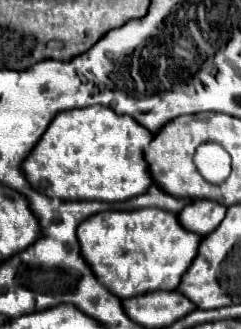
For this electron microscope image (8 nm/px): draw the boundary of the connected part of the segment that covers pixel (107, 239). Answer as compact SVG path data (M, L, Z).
M158 208L132 212L100 212L78 228L82 256L96 278L118 298L130 298L156 290L176 290L198 254L202 236L186 230L178 216Z

